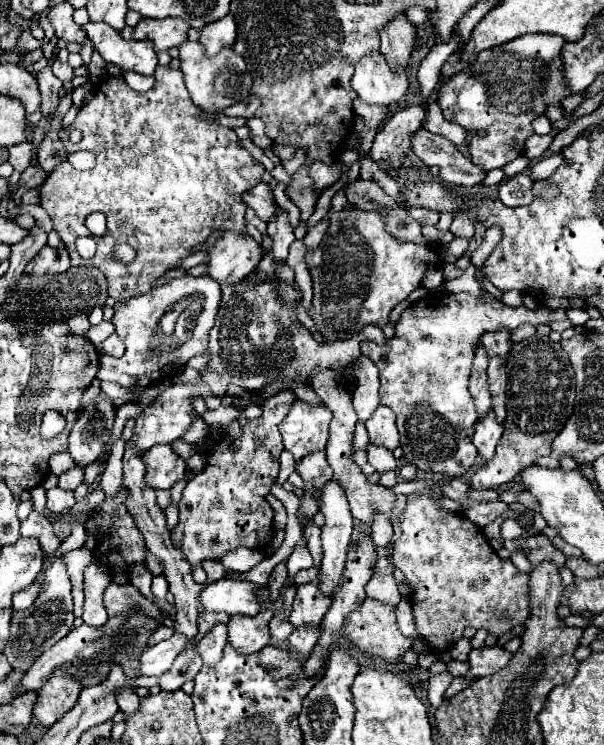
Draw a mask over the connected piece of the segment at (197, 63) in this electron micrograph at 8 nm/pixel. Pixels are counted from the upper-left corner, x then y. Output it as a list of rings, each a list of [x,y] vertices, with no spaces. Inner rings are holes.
[[[185,41],[179,45],[179,61],[181,71],[185,75],[185,87],[193,99],[193,103],[203,111],[221,111],[249,95],[251,75],[247,73],[245,61],[231,47],[221,49],[217,55],[207,57],[197,41]]]

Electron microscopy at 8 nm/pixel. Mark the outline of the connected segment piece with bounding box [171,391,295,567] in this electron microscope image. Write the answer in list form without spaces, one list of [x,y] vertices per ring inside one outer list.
[[[279,391],[261,403],[261,419],[241,425],[239,437],[227,431],[207,433],[205,469],[187,483],[179,501],[179,523],[171,533],[173,545],[181,549],[189,565],[221,561],[223,555],[237,547],[259,549],[263,543],[265,549],[269,547],[273,539],[273,509],[265,495],[279,475],[283,441],[277,425],[285,419],[293,403],[293,391]]]

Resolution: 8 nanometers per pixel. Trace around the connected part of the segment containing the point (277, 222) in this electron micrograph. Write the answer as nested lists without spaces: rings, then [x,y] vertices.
[[[279,213],[269,225],[267,225],[267,235],[271,237],[273,241],[273,261],[277,263],[283,263],[287,259],[287,253],[289,253],[289,247],[291,243],[295,241],[295,235],[293,235],[293,227],[289,225],[287,221],[287,213]]]

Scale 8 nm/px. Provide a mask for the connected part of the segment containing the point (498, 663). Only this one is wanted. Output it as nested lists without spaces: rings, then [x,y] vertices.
[[[481,647],[481,649],[473,649],[469,653],[469,663],[471,669],[467,673],[467,677],[483,677],[483,675],[491,675],[501,671],[509,659],[513,657],[513,653],[505,651],[503,647]]]

